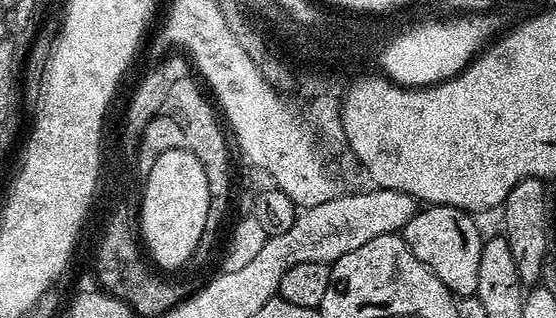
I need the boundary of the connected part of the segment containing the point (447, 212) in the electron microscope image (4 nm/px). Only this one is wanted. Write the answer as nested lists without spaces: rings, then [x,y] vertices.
[[[426,205],[419,208],[406,226],[401,237],[408,243],[412,255],[448,287],[455,298],[473,297],[478,292],[480,283],[480,251],[484,233],[478,230],[473,216],[465,209],[451,205]]]

